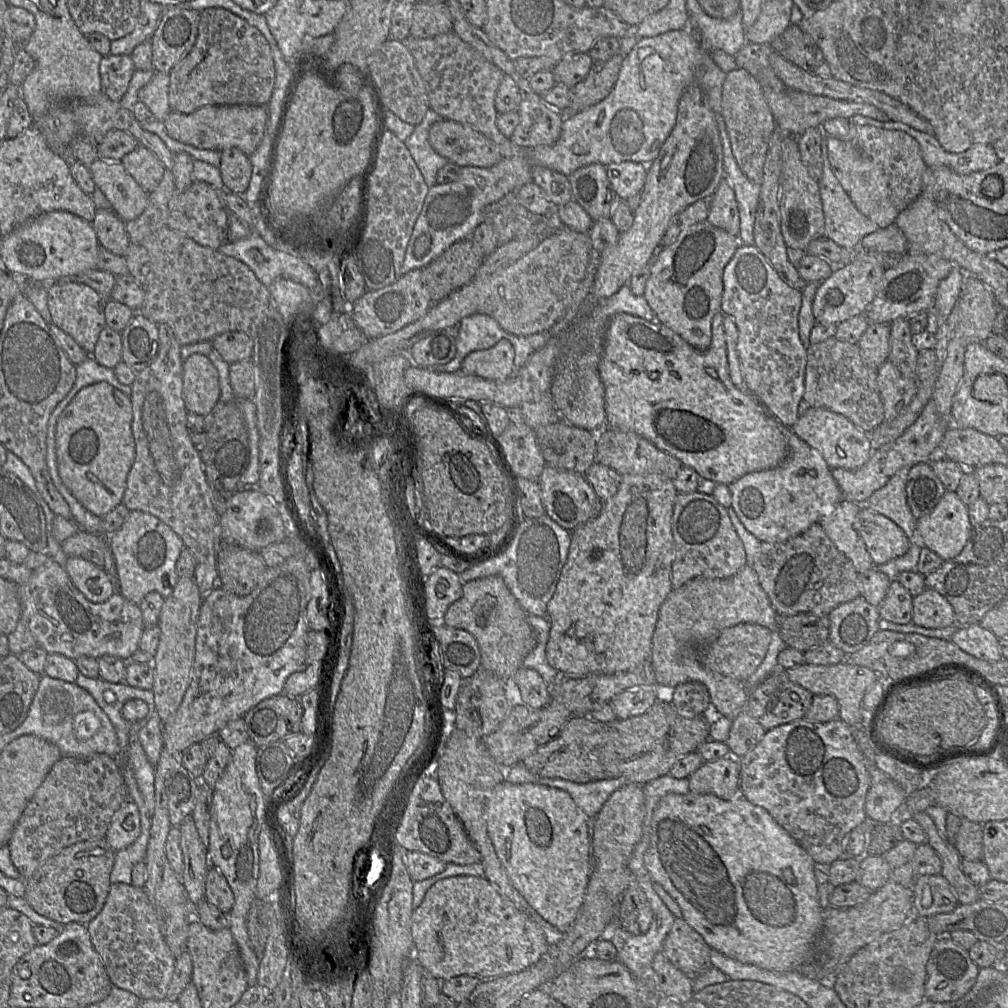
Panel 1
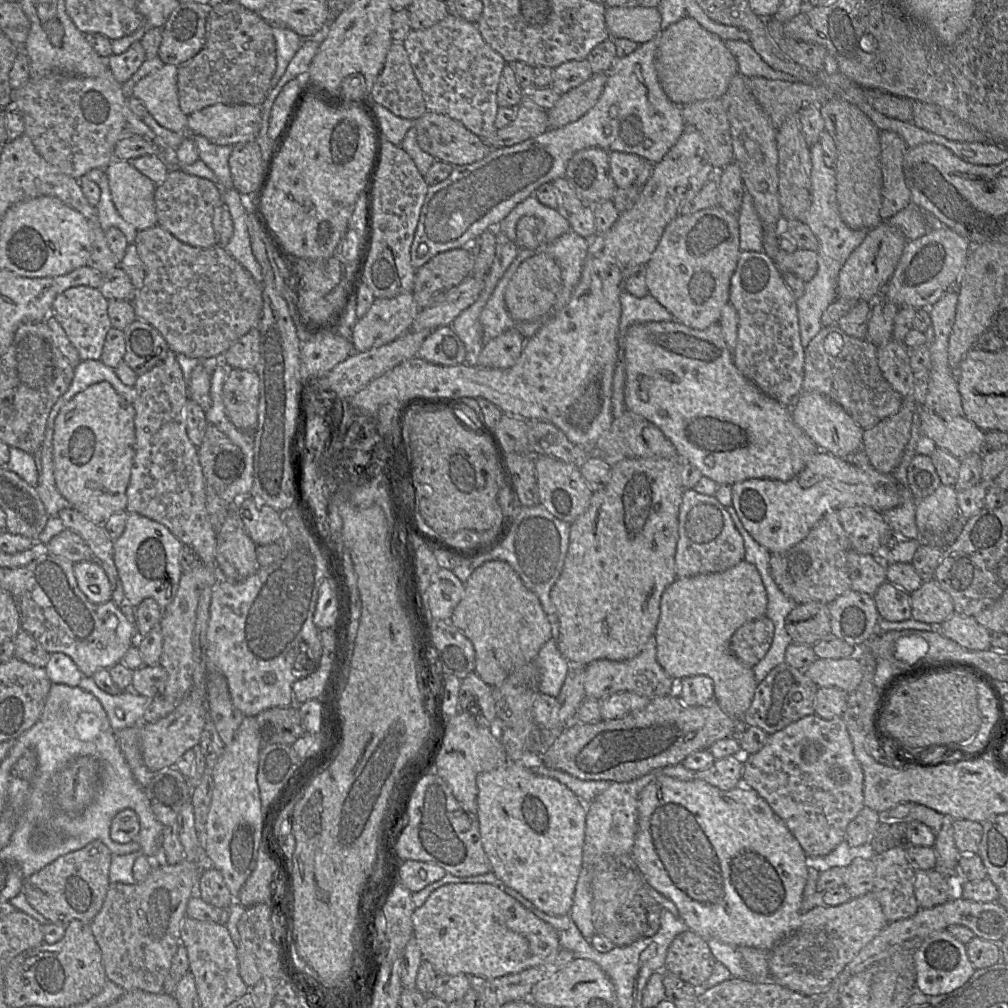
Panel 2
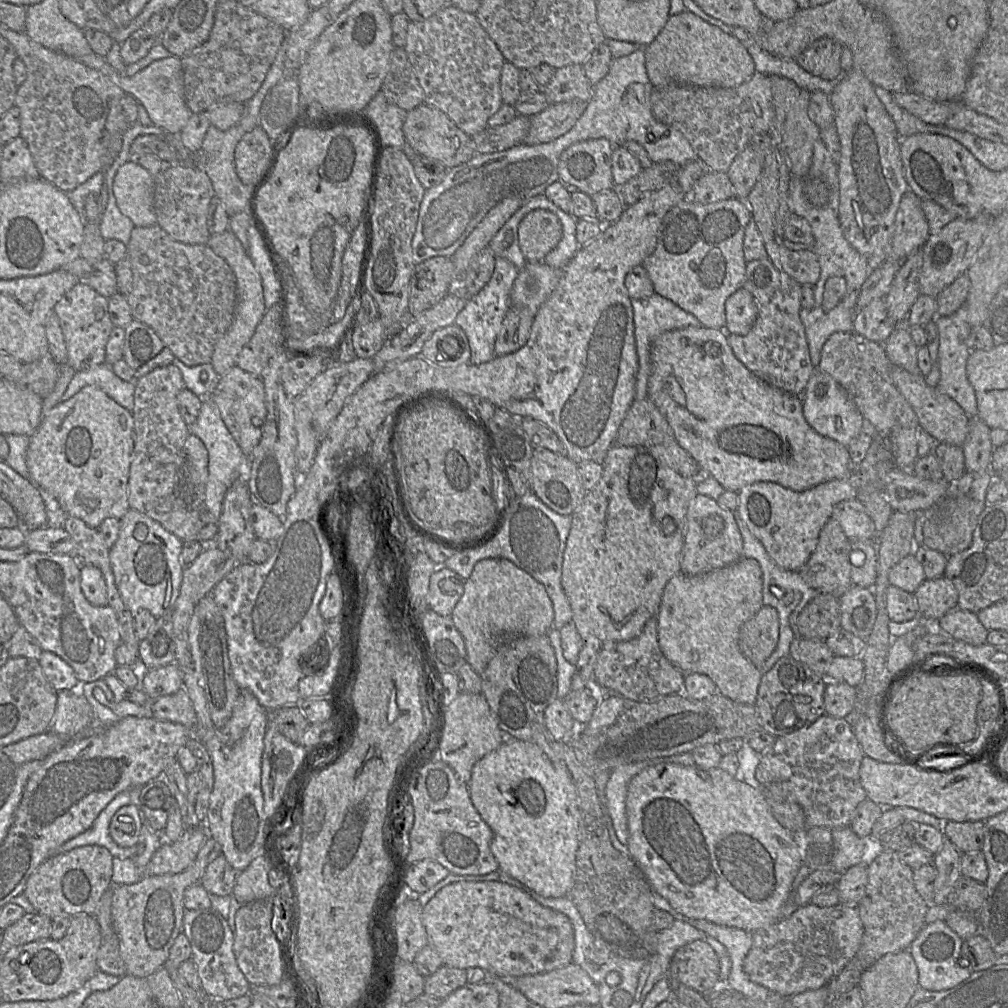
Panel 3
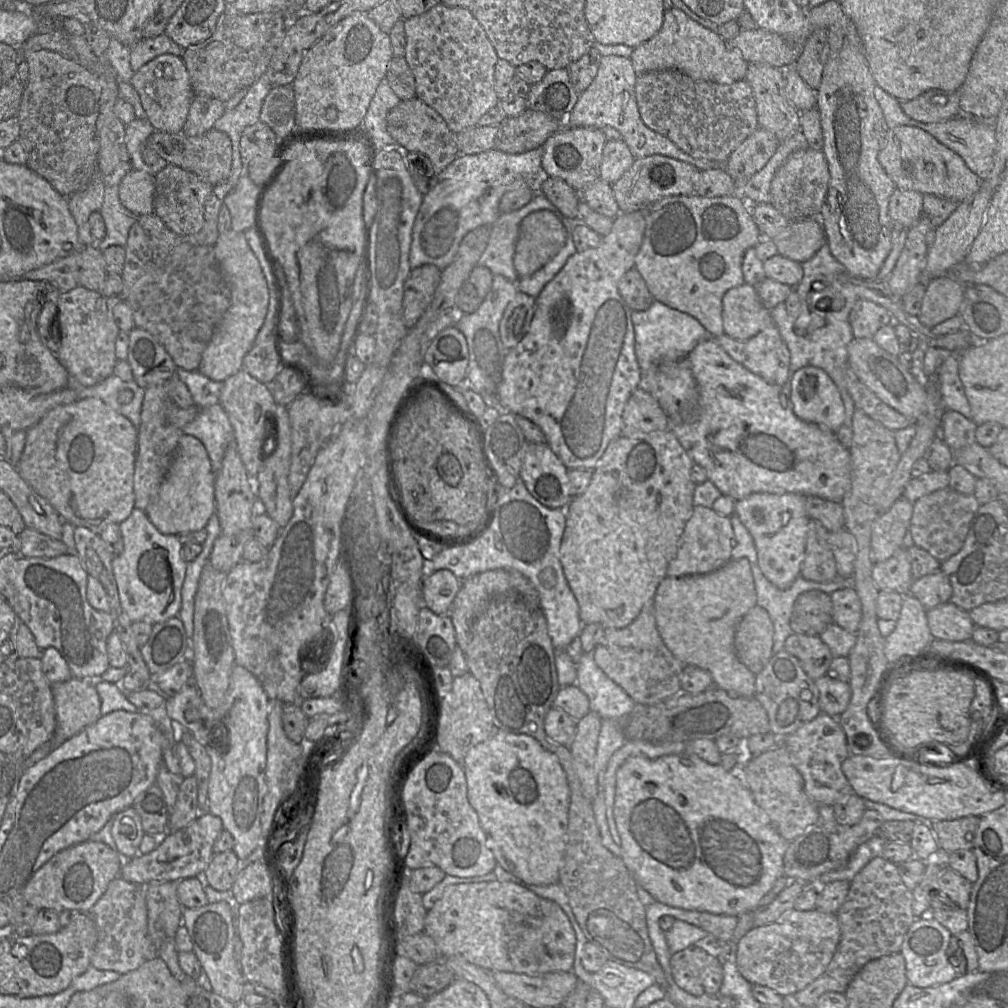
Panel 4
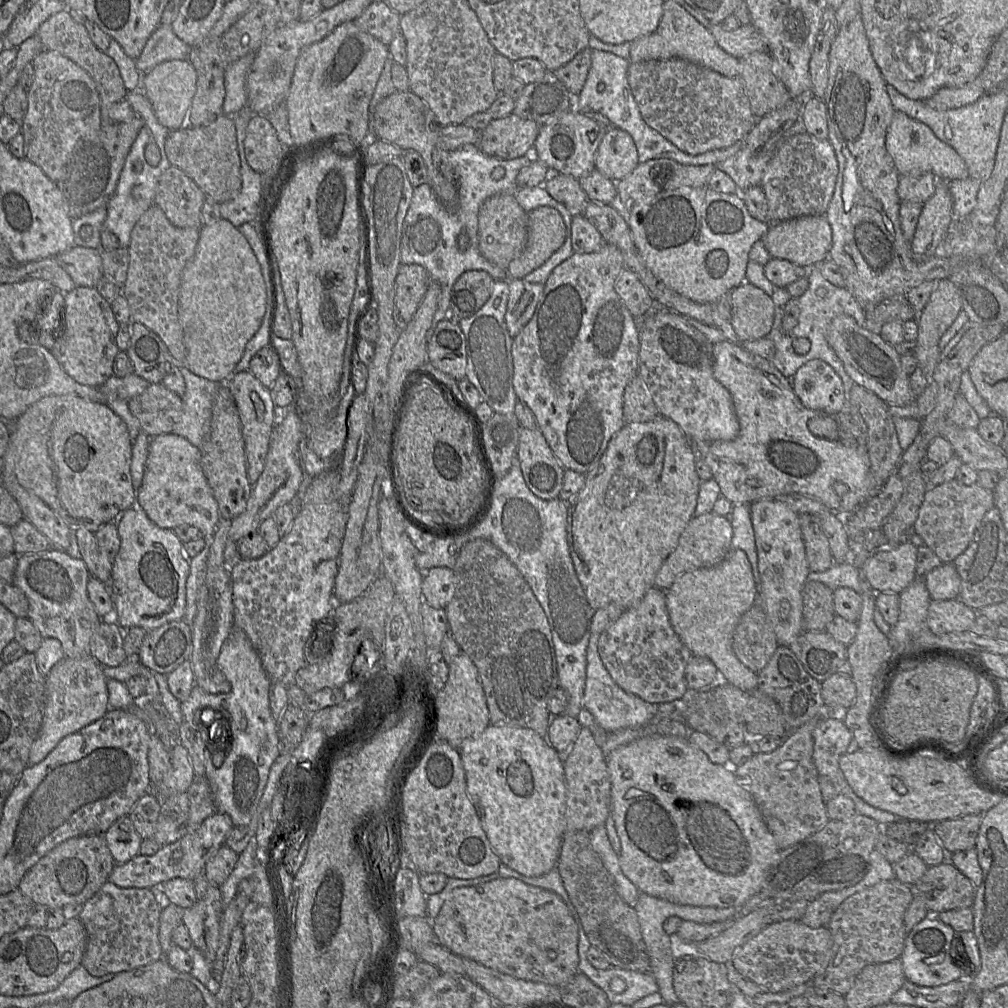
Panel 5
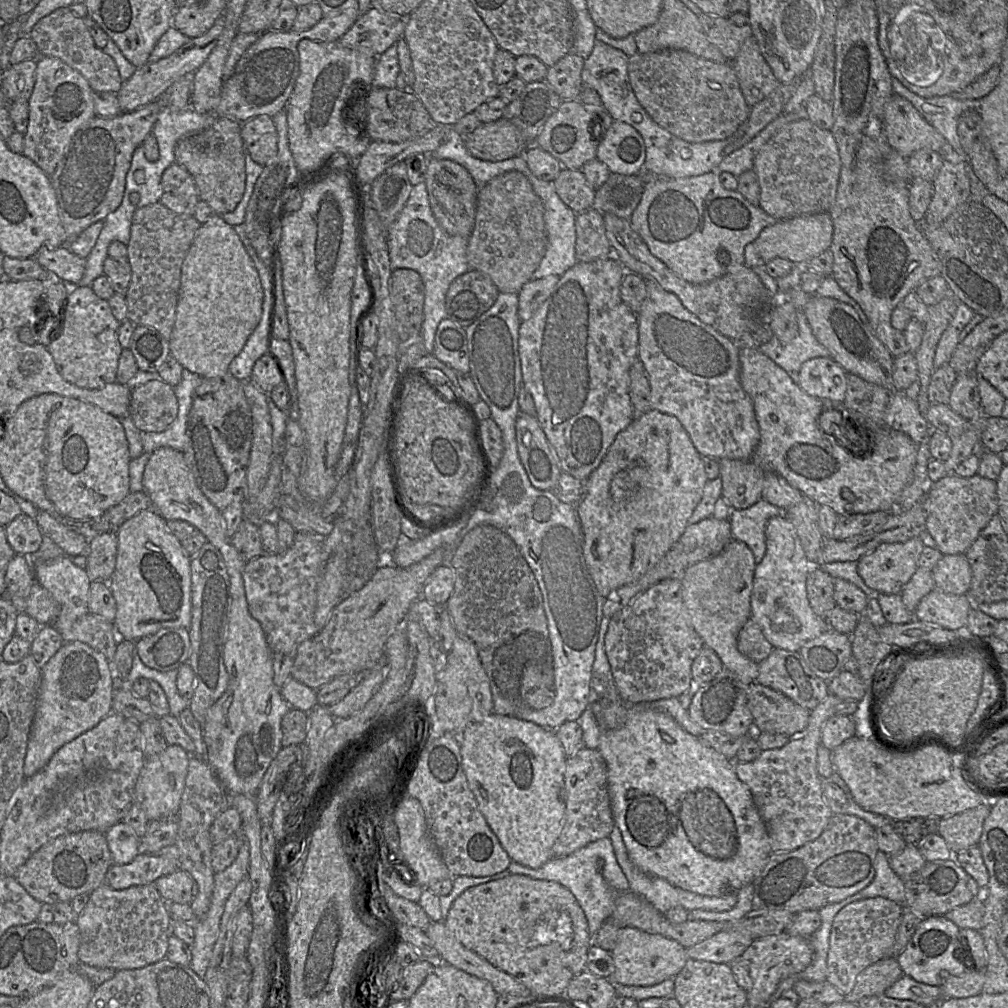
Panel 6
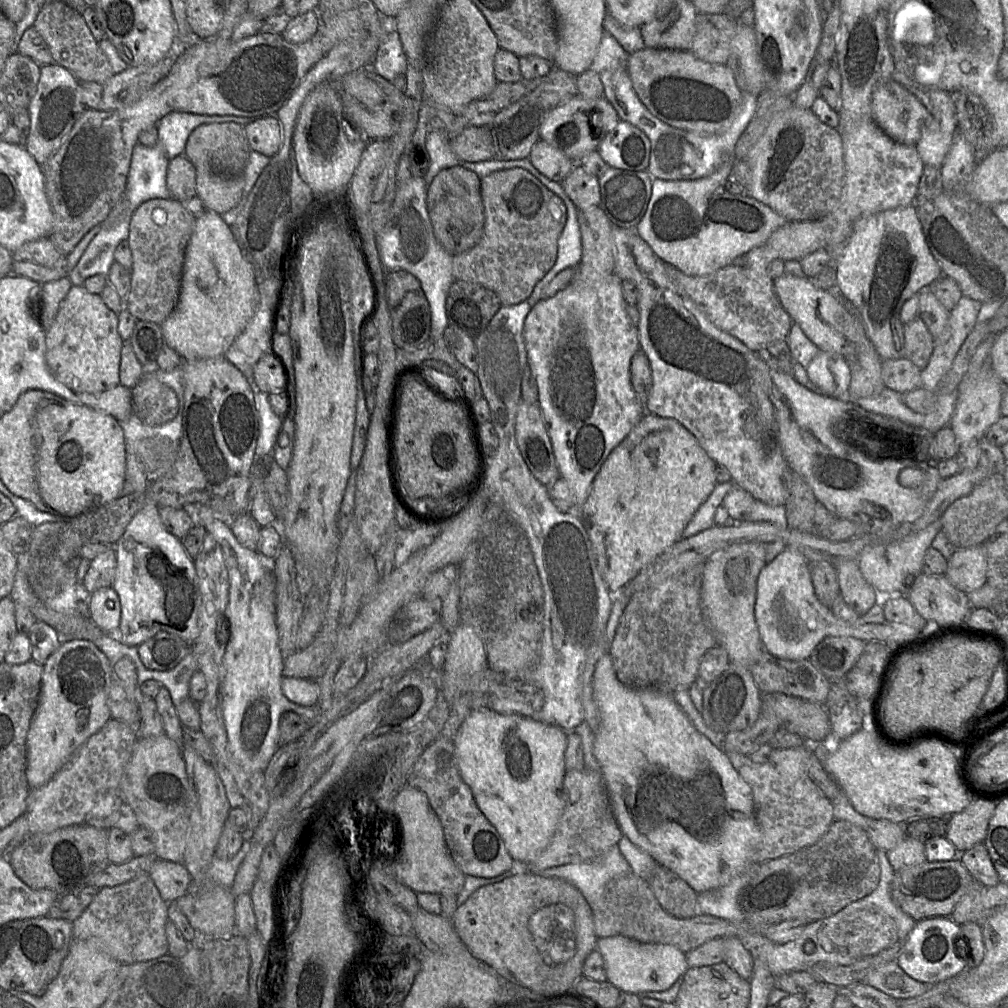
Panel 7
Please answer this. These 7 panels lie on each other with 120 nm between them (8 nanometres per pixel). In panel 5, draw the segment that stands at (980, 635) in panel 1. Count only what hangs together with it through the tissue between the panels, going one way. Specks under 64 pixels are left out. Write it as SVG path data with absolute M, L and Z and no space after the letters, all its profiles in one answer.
M958 598L931 600L927 627L935 634L969 631L976 617L977 611L965 605Z

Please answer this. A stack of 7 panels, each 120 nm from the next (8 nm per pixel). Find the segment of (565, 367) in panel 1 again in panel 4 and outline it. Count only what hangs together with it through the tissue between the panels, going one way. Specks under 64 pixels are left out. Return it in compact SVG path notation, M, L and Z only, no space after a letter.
M656 300L647 310L632 310L632 323L635 334L635 354L642 374L660 361L686 358L699 342L712 337L693 316Z

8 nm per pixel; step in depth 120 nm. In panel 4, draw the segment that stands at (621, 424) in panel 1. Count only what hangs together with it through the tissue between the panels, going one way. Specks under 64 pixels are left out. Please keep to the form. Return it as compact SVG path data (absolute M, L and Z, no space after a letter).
M709 337L699 342L689 352L686 359L690 364L693 376L697 383L699 405L692 418L688 418L685 421L671 421L670 419L670 429L674 432L678 441L691 457L694 464L698 464L705 469L708 480L717 487L723 496L728 496L733 500L738 501L754 493L799 494L823 498L839 503L842 501L851 487L850 451L840 443L835 431L831 431L815 423L805 422L795 415L791 401L791 382L789 379L783 385L767 382L762 377L752 373L743 365L735 361L714 337Z

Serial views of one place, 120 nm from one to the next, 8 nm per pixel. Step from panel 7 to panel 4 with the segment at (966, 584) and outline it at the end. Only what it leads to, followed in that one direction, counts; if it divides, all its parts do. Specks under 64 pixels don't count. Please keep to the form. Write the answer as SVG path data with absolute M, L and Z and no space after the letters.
M939 570L914 581L908 594L918 599L925 610L929 611L949 602L952 591L948 576Z

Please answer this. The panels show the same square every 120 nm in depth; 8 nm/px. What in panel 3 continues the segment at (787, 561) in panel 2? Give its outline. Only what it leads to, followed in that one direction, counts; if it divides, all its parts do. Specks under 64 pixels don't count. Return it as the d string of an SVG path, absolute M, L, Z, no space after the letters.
M823 521L816 548L798 571L809 587L839 598L853 586L845 558L848 544L849 539L837 521Z

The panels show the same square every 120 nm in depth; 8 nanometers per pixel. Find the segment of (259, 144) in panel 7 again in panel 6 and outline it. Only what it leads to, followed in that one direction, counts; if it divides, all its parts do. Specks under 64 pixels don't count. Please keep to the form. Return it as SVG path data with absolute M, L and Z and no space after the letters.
M261 115L242 122L241 136L246 150L252 160L261 166L266 166L277 154L278 134L273 117Z

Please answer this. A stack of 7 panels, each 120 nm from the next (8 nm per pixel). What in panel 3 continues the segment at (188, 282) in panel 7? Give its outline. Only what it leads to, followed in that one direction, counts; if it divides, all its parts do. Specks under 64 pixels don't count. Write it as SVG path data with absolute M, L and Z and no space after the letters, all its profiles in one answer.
M229 229L222 233L215 233L210 236L207 246L226 261L236 278L236 303L233 322L228 331L217 342L211 360L215 372L219 376L223 376L236 366L238 355L253 336L266 310L261 277L235 234Z

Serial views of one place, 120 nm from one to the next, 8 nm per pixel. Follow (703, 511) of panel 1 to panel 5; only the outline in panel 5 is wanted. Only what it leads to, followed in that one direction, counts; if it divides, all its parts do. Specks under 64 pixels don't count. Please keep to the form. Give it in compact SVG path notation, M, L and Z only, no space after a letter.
M712 511L693 517L681 534L677 547L658 571L654 587L668 590L680 575L719 564L731 550L731 542L732 525L728 517L716 515Z

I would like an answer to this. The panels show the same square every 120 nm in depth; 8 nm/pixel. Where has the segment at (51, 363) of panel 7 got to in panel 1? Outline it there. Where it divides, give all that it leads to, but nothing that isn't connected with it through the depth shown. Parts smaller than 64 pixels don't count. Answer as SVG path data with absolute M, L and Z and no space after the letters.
M75 282L49 283L47 284L47 306L52 322L66 334L71 336L75 342L89 355L92 355L99 334L106 327L104 308L107 300L102 298L93 288Z

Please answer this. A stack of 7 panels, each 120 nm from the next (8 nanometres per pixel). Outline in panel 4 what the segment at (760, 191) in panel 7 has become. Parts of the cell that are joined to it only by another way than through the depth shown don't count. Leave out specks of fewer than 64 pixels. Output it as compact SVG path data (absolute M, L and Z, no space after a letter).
M806 148L796 151L778 168L771 181L771 204L790 222L805 218L819 218L829 180L828 163L821 150Z

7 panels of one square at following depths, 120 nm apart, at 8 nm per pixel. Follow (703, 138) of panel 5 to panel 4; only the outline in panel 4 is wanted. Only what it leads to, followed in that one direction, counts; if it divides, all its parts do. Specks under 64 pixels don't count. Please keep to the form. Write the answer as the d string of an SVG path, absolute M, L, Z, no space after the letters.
M675 69L650 71L637 76L635 97L643 123L651 130L666 136L694 159L727 163L728 156L758 128L753 91L745 79L731 84L720 84L693 80L685 73Z

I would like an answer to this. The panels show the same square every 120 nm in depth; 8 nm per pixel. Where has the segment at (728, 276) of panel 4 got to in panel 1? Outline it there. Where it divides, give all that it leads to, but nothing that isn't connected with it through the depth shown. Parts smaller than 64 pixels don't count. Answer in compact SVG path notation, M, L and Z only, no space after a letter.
M702 221L691 225L680 233L669 246L658 250L650 265L650 276L646 282L644 298L656 315L657 321L677 333L683 340L699 351L705 351L711 343L711 321L721 309L724 267L739 246L737 236Z

